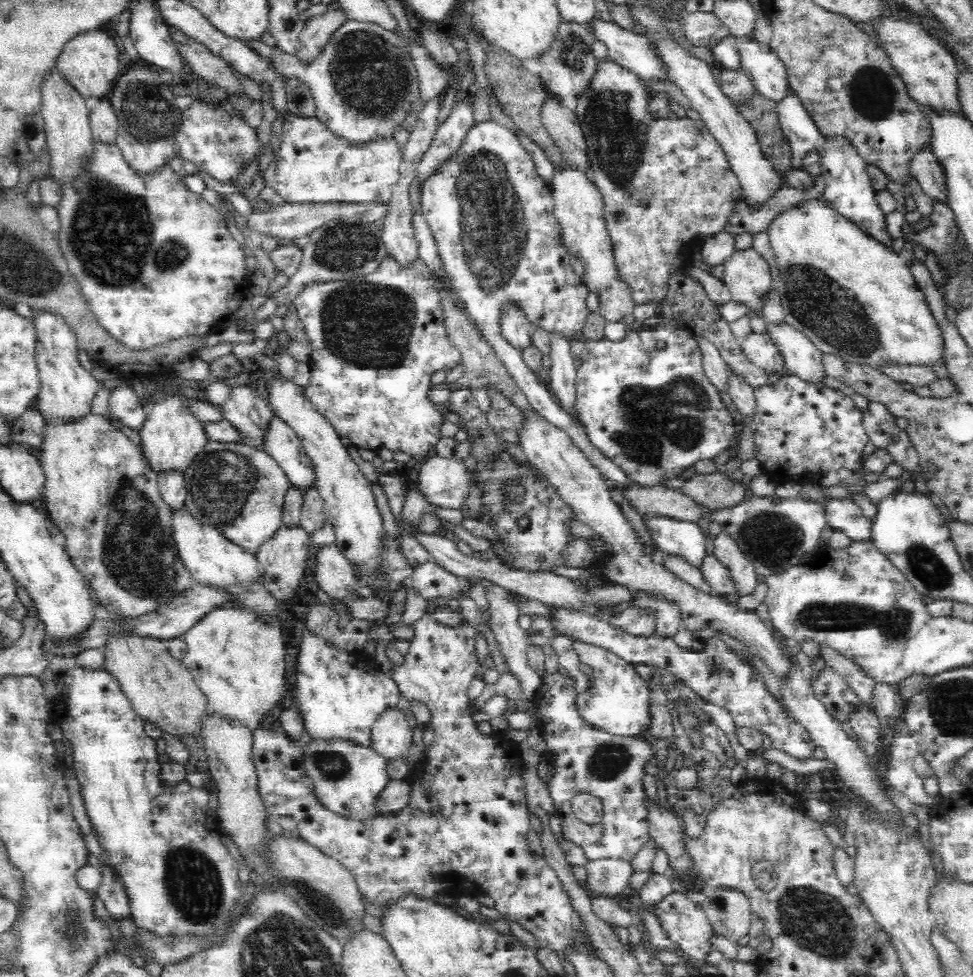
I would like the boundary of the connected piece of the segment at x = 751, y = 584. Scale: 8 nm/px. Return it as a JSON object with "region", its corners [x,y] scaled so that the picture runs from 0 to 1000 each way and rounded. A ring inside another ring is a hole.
{"region":[[[743,545],[733,551],[733,568],[746,580],[750,589],[751,606],[763,610],[773,610],[779,600],[779,590],[776,581],[750,550]]]}

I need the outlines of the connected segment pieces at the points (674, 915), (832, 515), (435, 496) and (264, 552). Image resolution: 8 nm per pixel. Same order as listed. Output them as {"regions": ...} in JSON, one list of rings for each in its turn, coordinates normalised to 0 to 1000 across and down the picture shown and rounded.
{"regions":[[[[693,913],[673,927],[673,933],[675,933],[674,938],[677,940],[679,949],[686,954],[686,958],[698,966],[699,972],[703,976],[707,976],[707,981],[725,983],[726,977],[731,973],[730,965],[728,965],[728,952],[730,952],[731,946],[719,927],[713,926],[701,914]]],[[[848,510],[845,514],[849,535],[856,542],[863,542],[875,553],[894,551],[894,532],[887,528],[886,522],[874,510]]],[[[443,464],[430,481],[429,501],[442,518],[474,521],[483,506],[479,493],[479,478],[471,469],[456,469]]],[[[291,533],[288,534],[286,542],[265,561],[263,567],[264,575],[272,583],[274,590],[276,590],[271,601],[284,614],[294,615],[303,608],[307,595],[313,585],[317,560],[321,557],[319,546],[314,545],[310,537],[294,536]]]]}

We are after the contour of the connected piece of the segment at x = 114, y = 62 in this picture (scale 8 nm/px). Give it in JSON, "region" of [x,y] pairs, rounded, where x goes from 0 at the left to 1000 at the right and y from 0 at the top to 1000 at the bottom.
{"region":[[[107,27],[97,32],[76,35],[72,41],[68,41],[59,57],[58,67],[67,81],[94,104],[111,97],[117,80],[125,74],[124,64],[121,62],[123,50],[124,46],[118,35]]]}

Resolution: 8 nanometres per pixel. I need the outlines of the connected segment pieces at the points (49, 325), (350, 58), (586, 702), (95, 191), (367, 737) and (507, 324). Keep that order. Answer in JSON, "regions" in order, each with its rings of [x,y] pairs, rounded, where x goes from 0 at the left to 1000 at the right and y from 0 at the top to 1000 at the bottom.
{"regions":[[[[33,315],[33,317],[35,320],[32,327],[33,335],[35,335],[35,360],[33,361],[35,362],[40,393],[37,405],[38,418],[42,420],[46,430],[53,426],[82,426],[84,422],[94,418],[95,408],[103,393],[92,380],[87,379],[80,369],[80,358],[82,356],[79,352],[79,343],[67,329],[67,325],[58,319],[51,319],[47,315]]],[[[358,18],[339,41],[332,46],[327,57],[310,61],[306,56],[298,57],[285,47],[273,45],[268,39],[245,39],[259,54],[269,58],[282,75],[292,81],[304,81],[319,89],[325,105],[325,117],[341,135],[361,143],[372,145],[384,139],[402,139],[406,130],[413,128],[422,113],[423,104],[431,100],[429,74],[422,60],[421,50],[401,32],[384,25]]],[[[591,654],[590,663],[596,678],[606,684],[605,703],[593,712],[596,733],[604,742],[625,749],[628,753],[656,757],[662,749],[670,745],[672,737],[670,723],[670,703],[668,697],[656,690],[653,678],[641,676],[620,661]]],[[[95,141],[92,151],[88,151],[88,156],[80,160],[80,168],[76,172],[76,177],[72,180],[64,180],[58,184],[62,194],[60,207],[55,209],[55,215],[61,224],[58,246],[69,269],[69,277],[72,277],[77,291],[81,294],[81,299],[92,314],[97,325],[103,331],[105,338],[135,358],[156,358],[173,349],[192,344],[208,345],[231,335],[254,305],[256,293],[250,257],[235,237],[227,217],[209,204],[207,199],[197,197],[191,190],[189,180],[182,178],[174,168],[163,169],[162,172],[151,176],[140,175],[117,145]]],[[[312,644],[304,673],[300,725],[310,735],[317,755],[356,754],[380,764],[382,741],[395,729],[408,726],[411,712],[408,698],[388,684],[366,684],[370,676],[370,667],[358,667],[342,659],[338,652]]],[[[520,307],[514,311],[513,316],[514,343],[529,357],[541,356],[546,352],[545,340],[549,336],[542,327],[542,321],[530,308]]]]}

